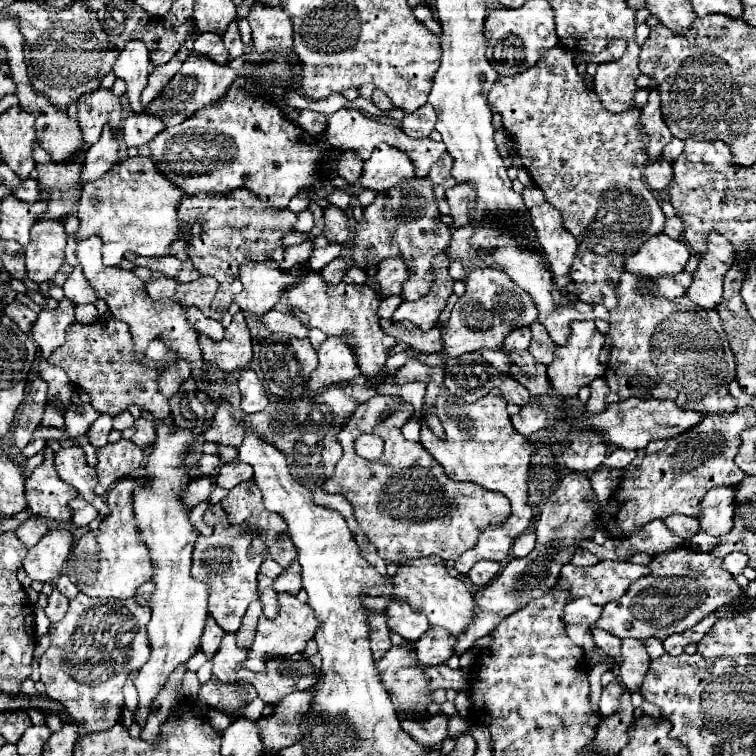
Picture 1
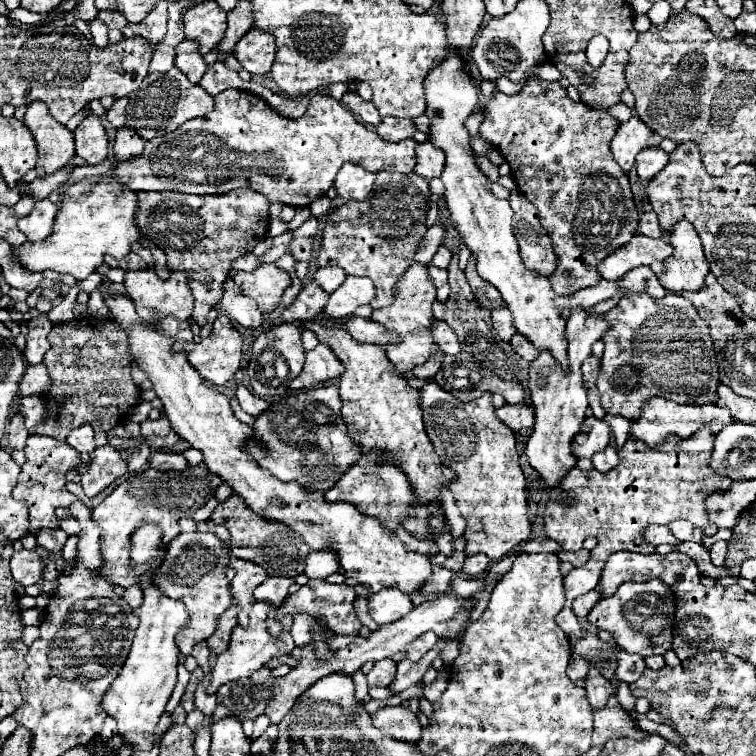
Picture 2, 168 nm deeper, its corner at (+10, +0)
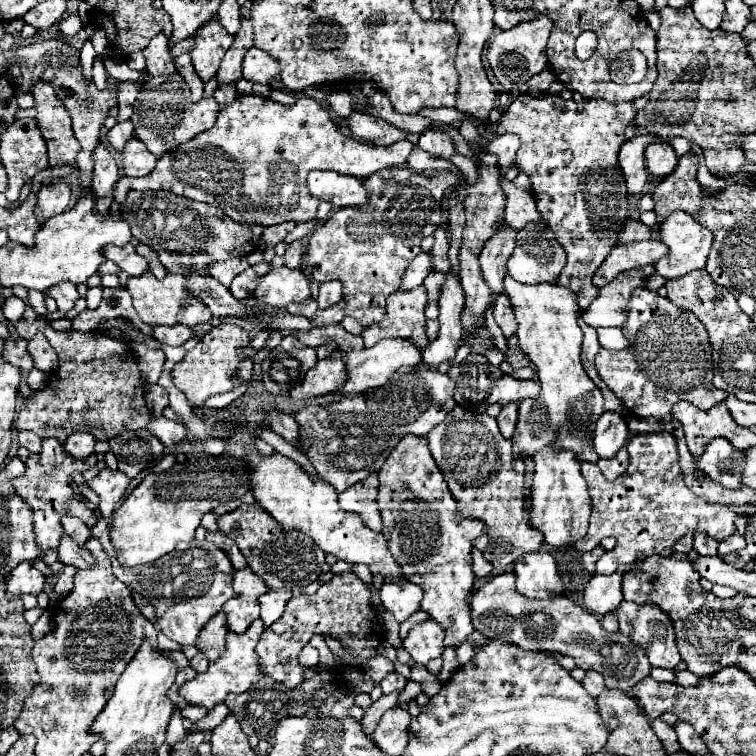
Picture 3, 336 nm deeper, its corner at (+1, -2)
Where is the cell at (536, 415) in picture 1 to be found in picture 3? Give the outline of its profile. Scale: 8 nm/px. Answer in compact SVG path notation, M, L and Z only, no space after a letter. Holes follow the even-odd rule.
M507 403L501 413L497 415L497 425L499 425L499 431L505 439L511 439L513 431L515 431L515 425L517 425L517 403Z

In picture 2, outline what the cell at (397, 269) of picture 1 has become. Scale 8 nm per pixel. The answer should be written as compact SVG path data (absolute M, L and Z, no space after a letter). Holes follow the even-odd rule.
M346 277L346 281L330 293L330 301L326 305L326 313L334 319L350 317L352 311L364 303L372 303L376 297L376 287L370 279L364 277Z

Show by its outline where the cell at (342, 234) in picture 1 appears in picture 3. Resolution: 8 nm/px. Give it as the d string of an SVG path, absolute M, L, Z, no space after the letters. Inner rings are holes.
M293 241L289 247L287 247L287 251L285 251L285 255L283 255L283 265L285 267L291 267L291 269L297 269L299 265L301 265L301 259L303 259L303 243L301 241Z

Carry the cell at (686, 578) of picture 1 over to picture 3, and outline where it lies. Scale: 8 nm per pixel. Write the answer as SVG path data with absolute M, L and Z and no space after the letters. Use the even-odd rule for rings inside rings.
M621 601L621 605L617 607L617 615L619 615L619 631L621 633L629 633L631 641L635 645L639 645L641 649L645 649L645 653L647 653L647 657L649 657L653 667L673 669L681 661L681 655L677 651L677 643L675 643L673 623L669 621L669 617L665 613L661 613L659 607L655 607L655 605L637 605L637 603L631 603L631 601Z

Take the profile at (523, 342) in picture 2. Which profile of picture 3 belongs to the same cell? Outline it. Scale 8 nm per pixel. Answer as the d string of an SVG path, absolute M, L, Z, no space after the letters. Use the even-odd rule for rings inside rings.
M511 335L511 337L507 339L505 361L507 361L513 369L521 369L521 367L527 367L527 365L529 365L529 357L521 351L519 341L517 341L517 337L515 337L515 335Z

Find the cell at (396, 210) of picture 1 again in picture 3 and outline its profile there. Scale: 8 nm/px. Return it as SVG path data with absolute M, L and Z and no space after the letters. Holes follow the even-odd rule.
M399 167L399 169L383 169L379 173L373 173L371 177L363 179L363 183L369 193L367 205L343 207L333 215L329 215L325 223L321 221L311 233L311 239L307 239L305 267L317 283L331 279L341 281L343 301L345 301L343 313L353 317L363 327L369 327L385 317L387 297L397 291L407 265L411 263L411 259L415 259L421 253L423 237L433 235L437 225L441 223L443 193L451 187L457 187L459 183L465 183L465 177L463 173L451 173L451 171L425 175L425 173L415 173L413 169L407 167L403 169Z

